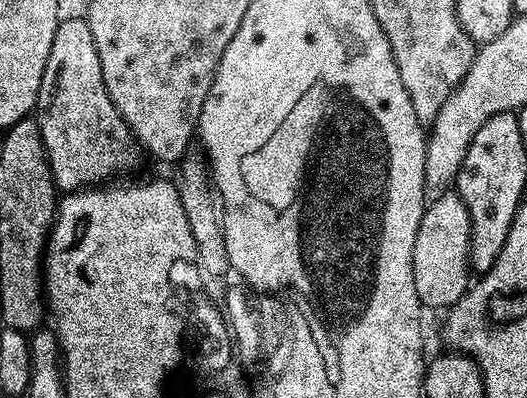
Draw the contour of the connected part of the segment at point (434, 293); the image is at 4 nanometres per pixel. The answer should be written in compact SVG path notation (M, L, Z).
M457 191L439 192L427 203L416 230L412 274L416 282L418 303L427 309L448 310L470 287L470 215L468 206L464 206Z

